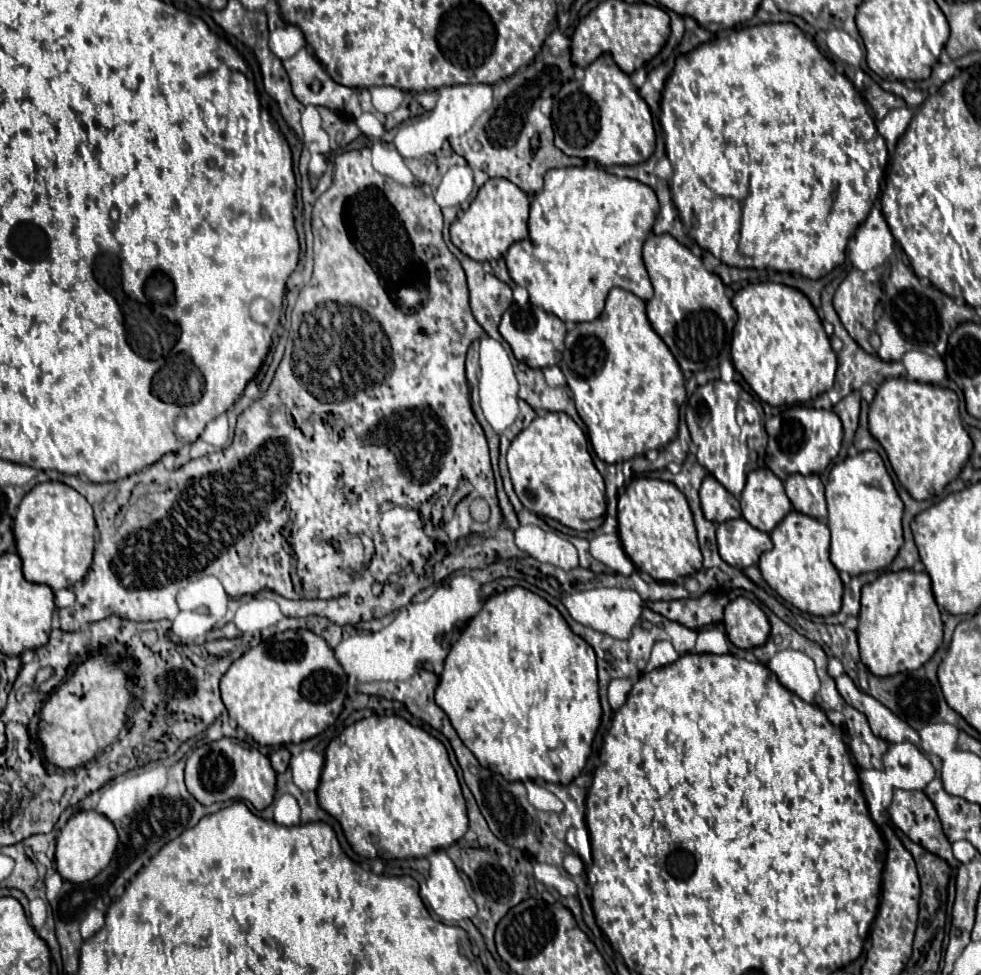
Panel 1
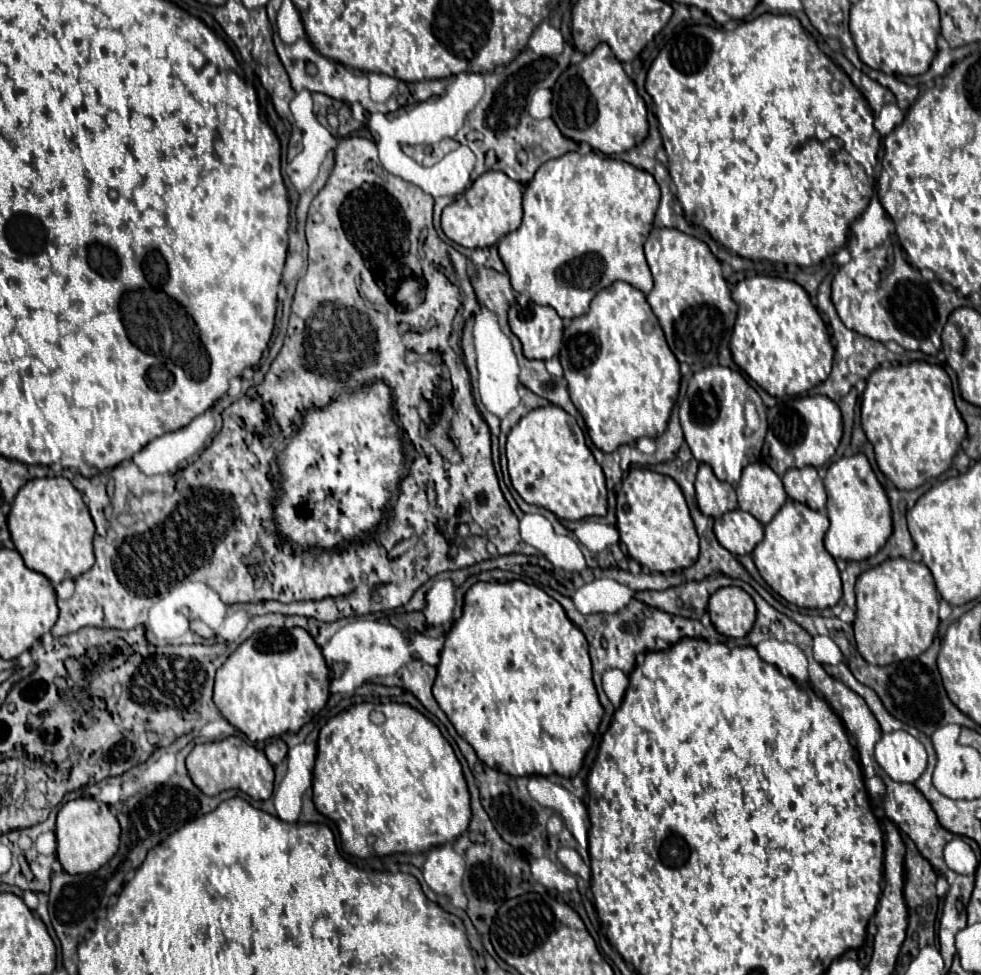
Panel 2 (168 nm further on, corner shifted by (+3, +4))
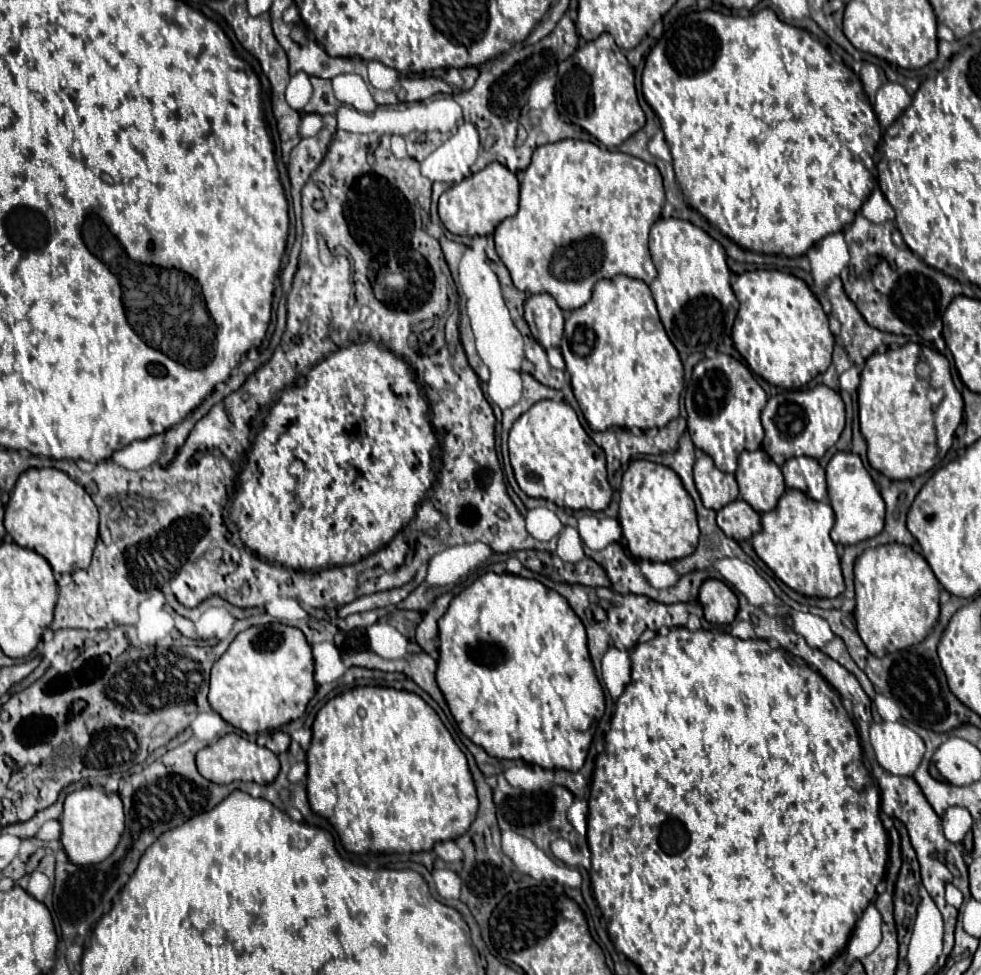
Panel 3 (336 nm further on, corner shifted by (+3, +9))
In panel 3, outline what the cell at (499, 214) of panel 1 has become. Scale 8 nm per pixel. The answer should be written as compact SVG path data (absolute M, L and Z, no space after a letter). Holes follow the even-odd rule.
M489 163L485 169L473 173L461 183L447 189L439 199L439 217L447 231L453 235L491 235L495 227L513 217L519 209L519 181L517 177L501 163Z

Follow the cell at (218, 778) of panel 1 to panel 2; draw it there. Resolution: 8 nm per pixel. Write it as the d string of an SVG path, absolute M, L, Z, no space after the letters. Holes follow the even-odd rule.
M229 736L209 744L197 744L187 756L187 770L195 786L207 796L215 796L221 790L229 788L247 792L253 800L265 800L273 794L273 764L269 764L267 756L261 750L239 736Z

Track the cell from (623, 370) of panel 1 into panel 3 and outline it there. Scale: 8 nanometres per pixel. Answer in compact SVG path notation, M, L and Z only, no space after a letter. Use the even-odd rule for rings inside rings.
M627 275L597 281L591 301L565 321L561 353L573 393L595 433L611 427L661 429L679 415L683 365L643 281Z

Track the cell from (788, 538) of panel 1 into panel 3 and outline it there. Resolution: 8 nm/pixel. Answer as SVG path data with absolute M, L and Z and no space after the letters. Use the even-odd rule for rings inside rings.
M787 489L777 507L761 515L763 531L753 535L751 545L757 557L793 591L805 597L837 597L845 591L835 543L829 537L833 509L827 501L809 499L803 491Z

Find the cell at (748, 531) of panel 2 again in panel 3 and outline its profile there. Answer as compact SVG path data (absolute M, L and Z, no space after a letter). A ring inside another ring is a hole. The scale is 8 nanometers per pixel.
M737 499L717 511L717 525L727 537L745 541L761 531L761 517L749 507L749 503Z

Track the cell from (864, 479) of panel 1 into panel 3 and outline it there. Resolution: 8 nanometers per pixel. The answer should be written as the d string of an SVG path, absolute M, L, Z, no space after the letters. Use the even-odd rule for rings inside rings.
M839 451L827 465L827 491L829 503L835 511L835 525L831 539L835 545L855 545L879 535L885 527L885 501L877 491L871 475L867 473L859 455L851 451Z

